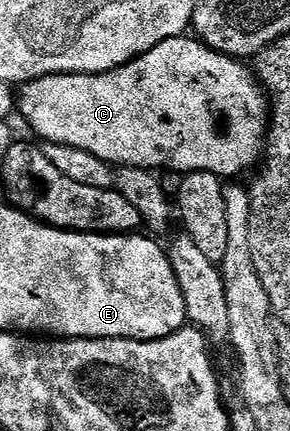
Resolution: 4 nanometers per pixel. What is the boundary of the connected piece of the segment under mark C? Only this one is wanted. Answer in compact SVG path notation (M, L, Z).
M180 37L161 41L149 53L145 53L140 59L119 67L116 71L106 71L100 75L46 75L40 79L34 79L22 84L17 91L17 111L23 119L40 135L40 140L57 145L69 145L73 149L85 149L85 153L93 153L101 161L108 165L121 167L145 167L148 169L166 169L169 171L208 171L220 177L239 177L242 171L247 171L251 166L258 164L261 152L265 147L265 136L269 130L269 103L263 94L256 72L247 68L246 62L232 59L231 56L223 54L222 51L214 51L206 43L198 38Z

